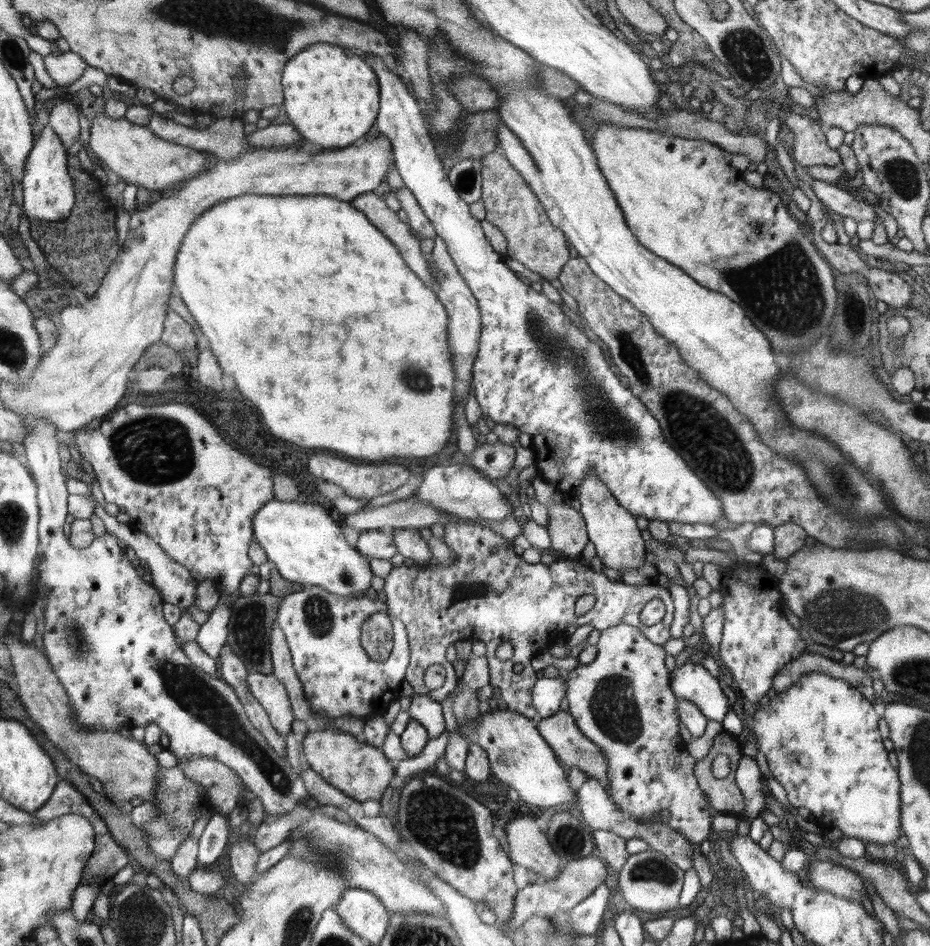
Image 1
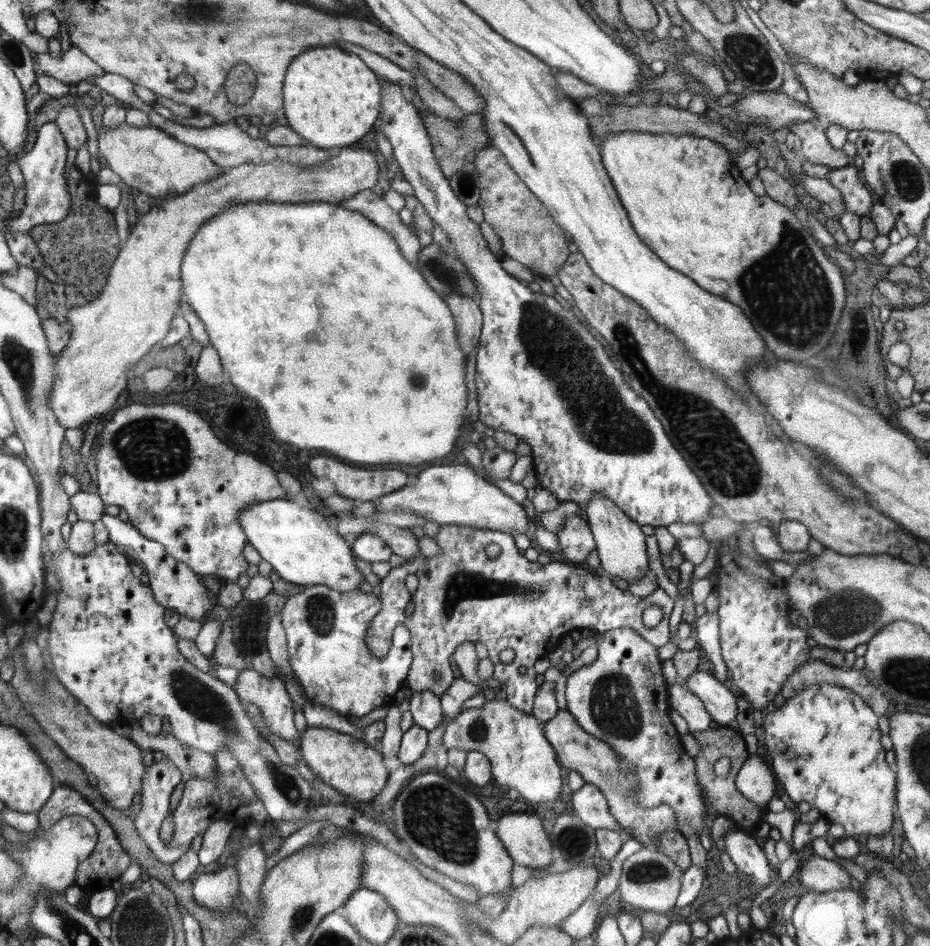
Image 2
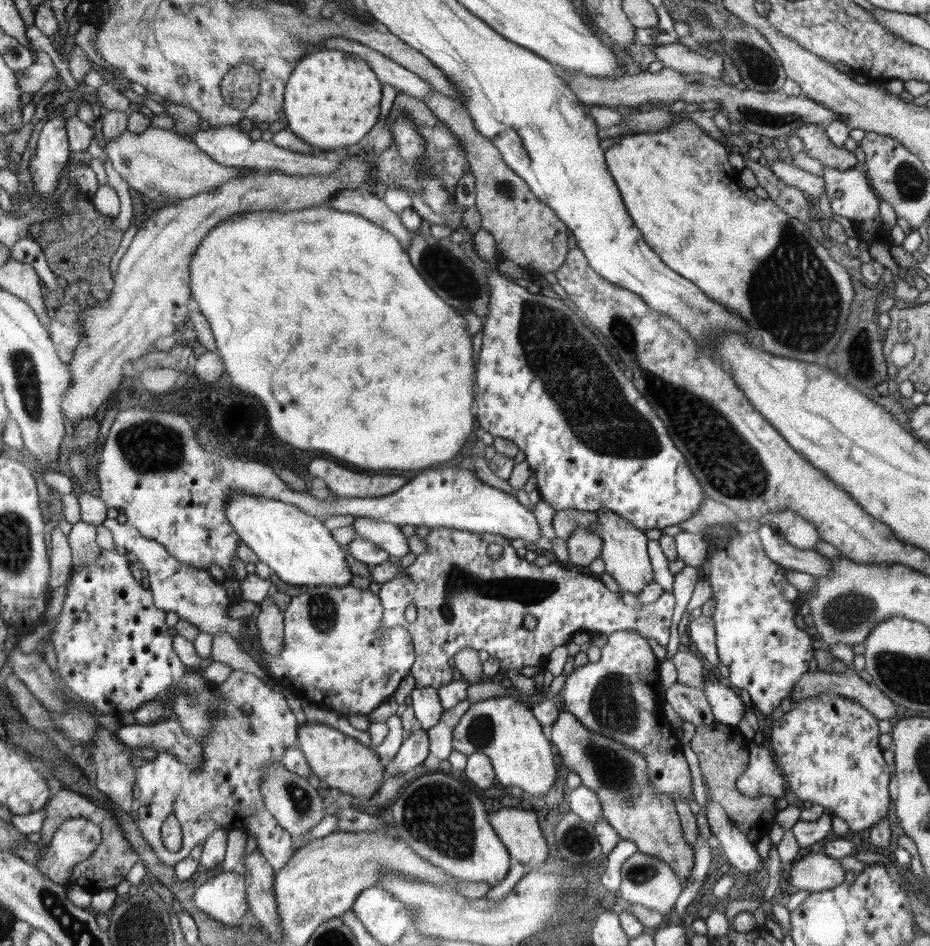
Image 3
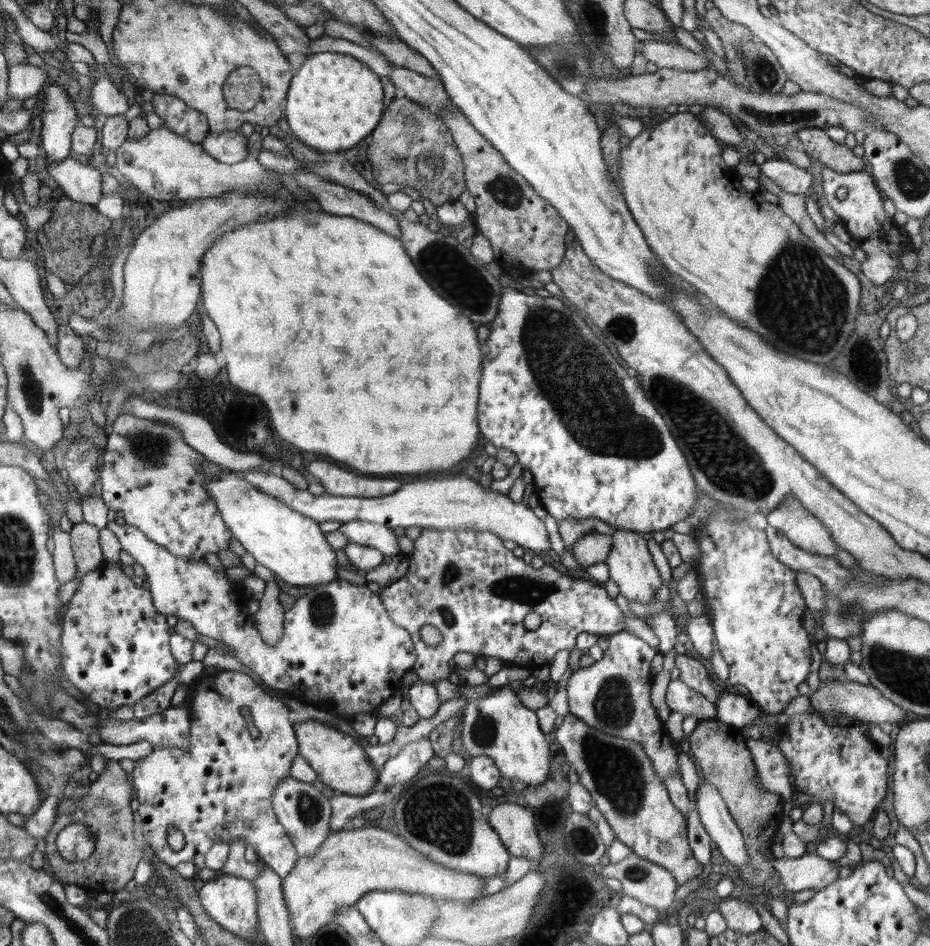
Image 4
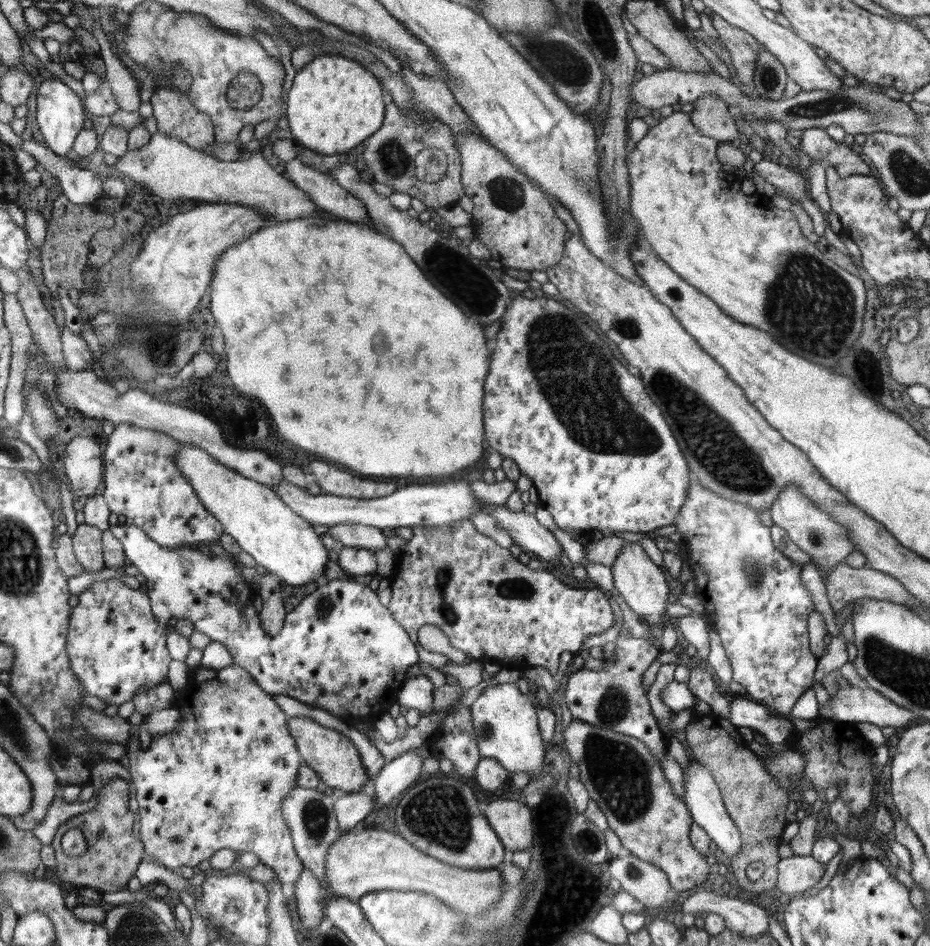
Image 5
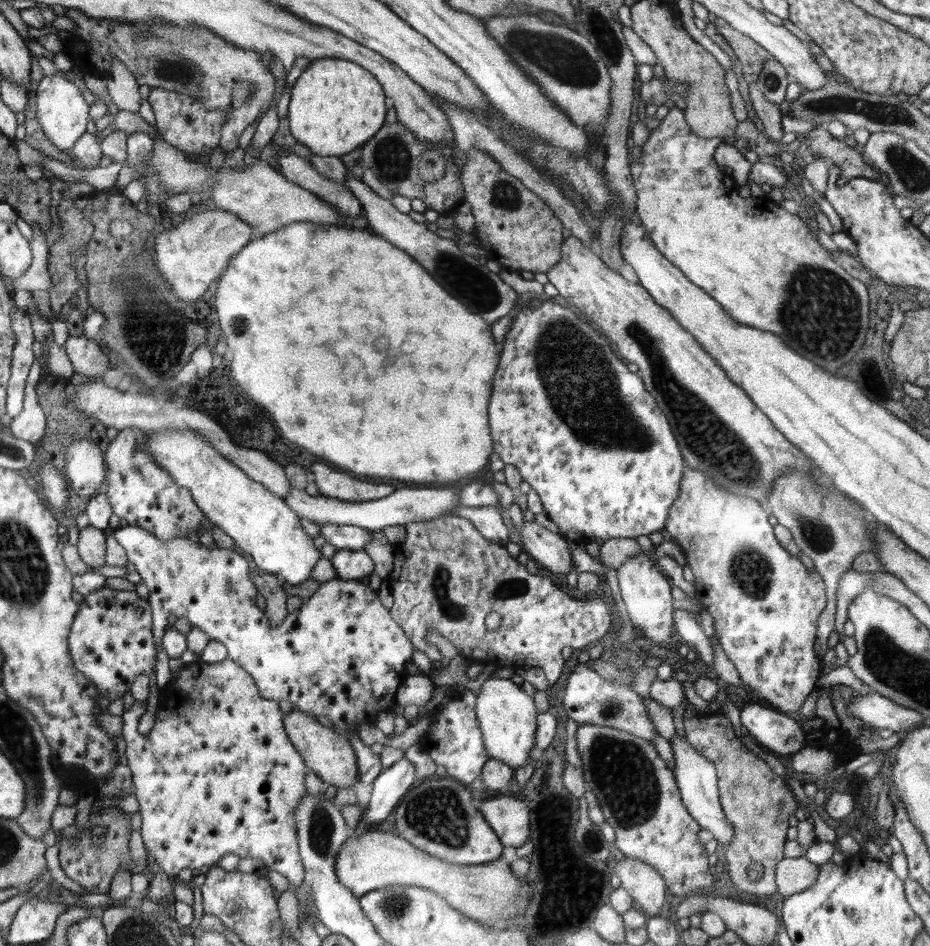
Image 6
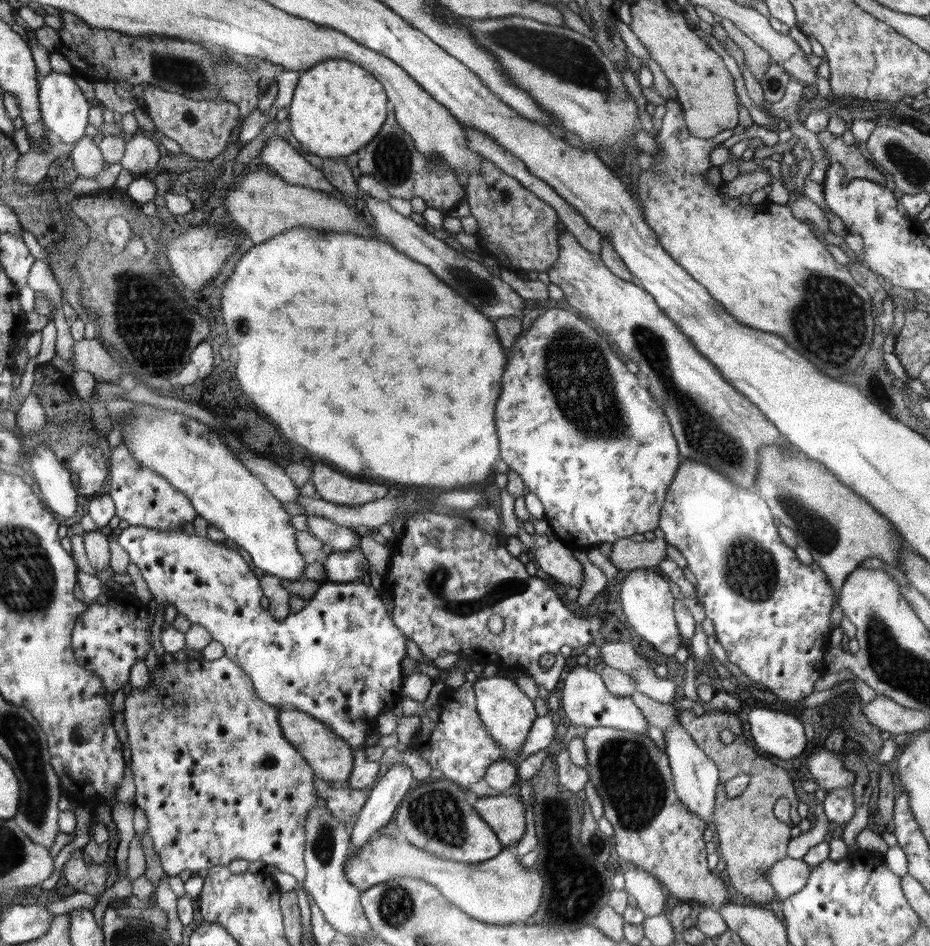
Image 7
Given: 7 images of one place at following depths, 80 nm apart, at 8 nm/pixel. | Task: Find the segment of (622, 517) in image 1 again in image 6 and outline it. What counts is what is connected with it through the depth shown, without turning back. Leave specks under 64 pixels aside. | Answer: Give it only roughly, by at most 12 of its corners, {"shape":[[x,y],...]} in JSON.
{"shape":[[642,552],[618,582],[630,622],[656,644],[672,642],[672,586]]}

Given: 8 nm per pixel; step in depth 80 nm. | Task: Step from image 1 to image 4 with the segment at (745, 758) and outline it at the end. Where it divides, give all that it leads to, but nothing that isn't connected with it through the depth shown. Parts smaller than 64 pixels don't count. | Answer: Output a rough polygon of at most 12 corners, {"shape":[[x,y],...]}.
{"shape":[[762,739],[745,741],[759,787],[790,800],[791,766]]}

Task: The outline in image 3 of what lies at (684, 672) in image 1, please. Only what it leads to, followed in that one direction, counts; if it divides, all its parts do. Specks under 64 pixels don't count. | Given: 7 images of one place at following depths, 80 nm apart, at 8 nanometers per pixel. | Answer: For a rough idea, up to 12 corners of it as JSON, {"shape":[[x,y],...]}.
{"shape":[[705,680],[715,722],[736,727],[746,712],[730,686]]}

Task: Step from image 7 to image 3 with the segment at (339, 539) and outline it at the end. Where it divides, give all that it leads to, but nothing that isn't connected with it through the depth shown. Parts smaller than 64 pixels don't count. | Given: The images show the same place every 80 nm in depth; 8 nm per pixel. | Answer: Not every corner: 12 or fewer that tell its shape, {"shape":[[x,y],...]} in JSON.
{"shape":[[364,517],[351,526],[358,538],[389,556],[410,552],[400,526]]}

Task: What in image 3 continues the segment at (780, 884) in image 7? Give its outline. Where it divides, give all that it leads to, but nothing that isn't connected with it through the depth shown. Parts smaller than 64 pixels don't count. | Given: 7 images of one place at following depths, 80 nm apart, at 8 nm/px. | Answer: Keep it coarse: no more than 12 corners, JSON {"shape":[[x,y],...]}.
{"shape":[[809,853],[790,864],[786,882],[810,893],[846,882],[839,859]]}

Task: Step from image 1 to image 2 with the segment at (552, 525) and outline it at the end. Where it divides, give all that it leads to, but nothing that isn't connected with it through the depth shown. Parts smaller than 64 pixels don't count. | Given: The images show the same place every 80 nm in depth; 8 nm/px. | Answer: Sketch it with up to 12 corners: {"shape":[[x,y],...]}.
{"shape":[[568,517],[557,533],[567,561],[580,565],[596,547],[589,522]]}

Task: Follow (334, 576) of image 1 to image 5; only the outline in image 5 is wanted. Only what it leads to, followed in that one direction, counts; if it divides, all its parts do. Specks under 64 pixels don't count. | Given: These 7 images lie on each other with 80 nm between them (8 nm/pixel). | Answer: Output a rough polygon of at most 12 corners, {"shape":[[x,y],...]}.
{"shape":[[190,444],[176,467],[223,532],[290,586],[326,581],[320,535]]}

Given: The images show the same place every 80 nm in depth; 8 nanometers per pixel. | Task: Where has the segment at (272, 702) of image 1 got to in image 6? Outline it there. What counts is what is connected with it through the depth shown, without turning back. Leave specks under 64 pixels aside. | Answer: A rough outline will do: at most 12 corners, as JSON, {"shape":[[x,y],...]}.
{"shape":[[226,657],[121,715],[169,876],[225,854],[302,886],[307,766]]}

